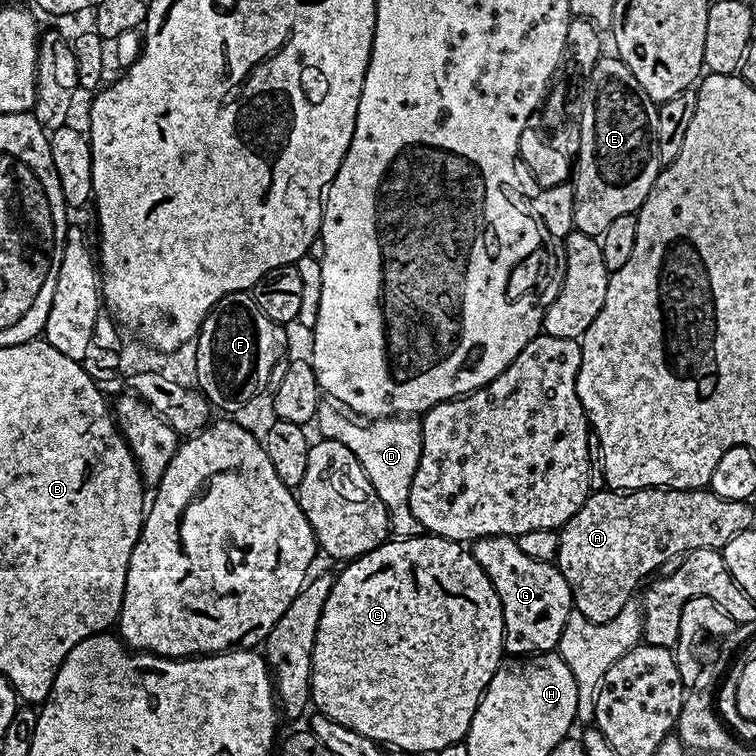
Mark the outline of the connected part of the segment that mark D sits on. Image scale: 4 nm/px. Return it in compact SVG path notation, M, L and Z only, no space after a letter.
M322 402L316 411L314 428L325 440L342 442L354 458L366 470L366 478L370 478L370 486L374 486L374 494L382 498L382 506L388 511L388 526L391 535L396 538L421 535L422 529L418 518L410 510L410 482L414 482L414 470L418 470L418 462L422 458L422 430L420 420L410 416L383 416L381 420L369 420L347 416L345 420L332 420L330 410L337 405Z

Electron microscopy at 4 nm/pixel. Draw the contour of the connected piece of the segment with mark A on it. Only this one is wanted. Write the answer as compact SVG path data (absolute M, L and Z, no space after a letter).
M637 488L592 492L578 514L569 518L558 532L560 541L554 563L562 578L566 578L566 586L570 586L573 609L595 624L618 618L625 604L633 599L632 591L641 583L640 588L653 574L659 573L662 562L670 562L670 558L683 557L703 548L723 550L730 538L749 531L753 527L752 506L747 500L718 498L718 494L702 488Z

